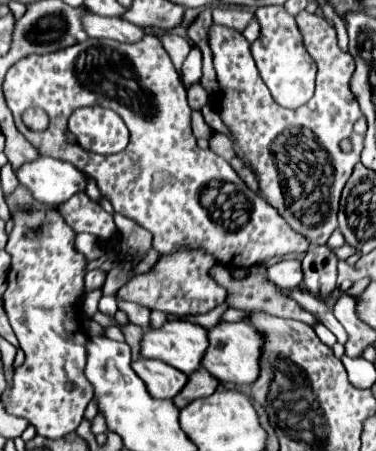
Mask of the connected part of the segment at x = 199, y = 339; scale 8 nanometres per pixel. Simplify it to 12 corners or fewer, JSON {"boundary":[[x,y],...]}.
{"boundary":[[185,321],[147,329],[141,357],[185,375],[201,365],[207,331]]}

